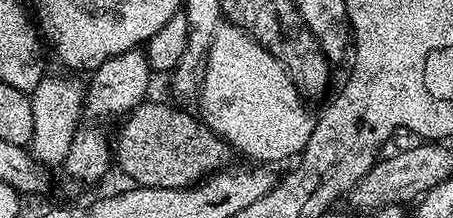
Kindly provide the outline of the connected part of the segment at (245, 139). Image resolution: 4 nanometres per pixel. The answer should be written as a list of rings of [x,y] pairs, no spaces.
[[[222,22],[217,28],[213,43],[206,57],[205,76],[198,102],[202,104],[205,125],[216,131],[231,147],[252,158],[251,161],[273,164],[303,153],[315,126],[315,117],[310,116],[305,101],[285,66],[270,56],[259,42],[249,37],[244,30],[229,22]]]

